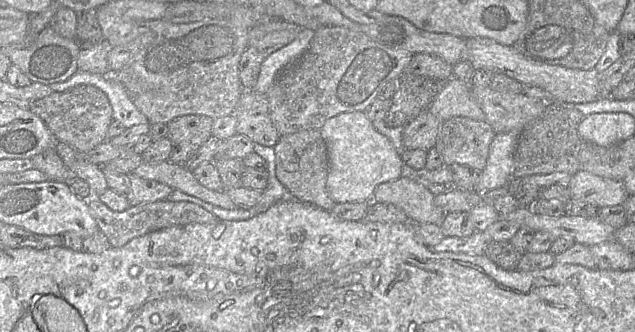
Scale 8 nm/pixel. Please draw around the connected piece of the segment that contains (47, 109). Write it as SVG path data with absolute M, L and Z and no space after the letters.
M79 85L63 92L54 91L33 102L28 109L42 119L55 141L63 142L80 152L89 152L105 141L108 127L113 121L113 110L106 94L91 85Z

